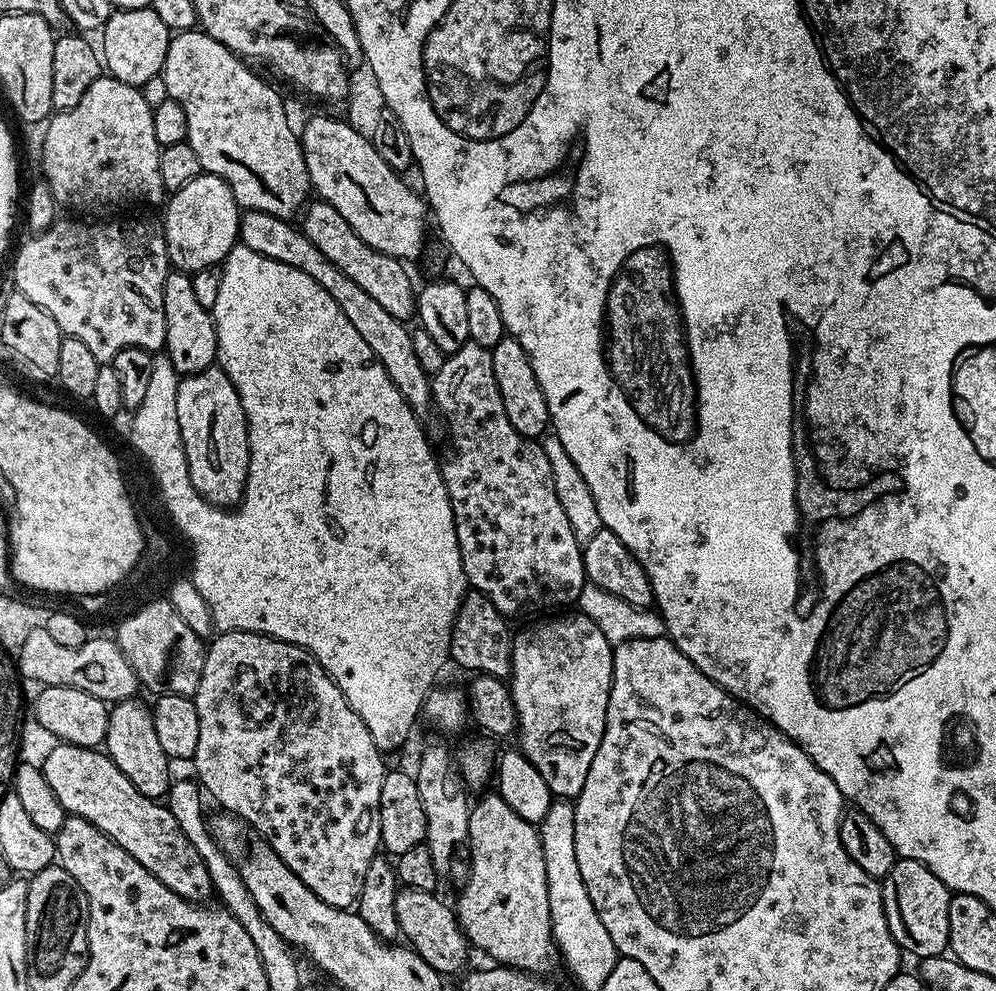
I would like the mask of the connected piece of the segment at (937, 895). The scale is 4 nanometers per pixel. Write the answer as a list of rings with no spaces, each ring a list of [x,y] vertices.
[[[897,859],[896,864],[882,877],[884,913],[890,934],[896,945],[905,953],[925,960],[945,955],[950,930],[950,902],[953,893],[922,862]]]

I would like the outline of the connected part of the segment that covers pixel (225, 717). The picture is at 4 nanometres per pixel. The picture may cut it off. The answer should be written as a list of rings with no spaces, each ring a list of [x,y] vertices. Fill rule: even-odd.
[[[220,632],[211,637],[204,653],[204,669],[202,682],[198,682],[198,690],[194,697],[198,710],[198,750],[194,757],[196,764],[195,779],[220,803],[225,812],[232,813],[245,820],[282,858],[284,865],[300,879],[322,902],[335,908],[351,909],[360,899],[362,882],[366,879],[366,870],[370,870],[370,862],[381,851],[380,843],[380,799],[382,798],[382,782],[386,775],[385,757],[380,747],[374,742],[370,730],[366,730],[366,722],[346,702],[342,690],[330,678],[327,670],[317,662],[304,648],[297,644],[288,644],[285,640],[275,640],[273,636],[263,636],[257,632]]]

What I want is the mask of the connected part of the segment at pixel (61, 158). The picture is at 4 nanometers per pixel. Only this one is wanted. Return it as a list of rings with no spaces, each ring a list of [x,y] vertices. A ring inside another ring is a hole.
[[[101,74],[97,80],[90,82],[90,90],[82,94],[78,106],[74,106],[65,112],[56,112],[47,121],[48,133],[44,136],[44,176],[43,179],[50,186],[52,196],[56,199],[57,205],[68,208],[77,208],[77,213],[96,212],[92,214],[108,214],[111,208],[124,208],[127,204],[160,204],[166,200],[166,193],[162,186],[162,173],[158,171],[158,158],[160,157],[161,146],[158,138],[154,138],[154,118],[152,117],[152,107],[146,102],[143,91],[135,84],[127,84],[121,80],[115,80],[113,76]]]

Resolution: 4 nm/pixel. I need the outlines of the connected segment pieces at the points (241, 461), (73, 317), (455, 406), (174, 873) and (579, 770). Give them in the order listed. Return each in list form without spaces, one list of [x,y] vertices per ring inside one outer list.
[[[219,366],[185,376],[176,388],[174,419],[188,463],[192,485],[217,506],[235,506],[248,481],[248,419],[234,382]]]
[[[58,218],[54,221],[45,232],[35,233],[20,248],[20,253],[16,256],[16,265],[12,268],[12,276],[16,279],[14,284],[15,291],[26,294],[26,298],[30,298],[30,302],[34,302],[34,306],[42,306],[42,310],[46,310],[46,314],[50,314],[50,318],[54,318],[54,322],[58,322],[61,333],[64,336],[73,336],[78,338],[78,342],[83,344],[94,353],[94,358],[98,358],[98,362],[102,366],[111,365],[112,359],[122,350],[127,348],[141,348],[153,354],[159,353],[164,348],[164,339],[166,338],[166,314],[164,313],[164,303],[162,302],[162,290],[166,286],[166,278],[170,271],[168,263],[168,251],[166,250],[166,238],[164,237],[164,225],[152,220],[108,220],[112,218],[96,218],[93,224],[87,224],[87,219],[76,218],[80,220],[64,220]]]
[[[471,342],[464,344],[462,350],[451,353],[445,359],[444,365],[436,376],[431,377],[431,381],[432,402],[435,411],[438,410],[444,415],[444,420],[448,423],[448,436],[452,439],[453,452],[449,454],[448,461],[446,459],[443,461],[442,471],[444,473],[444,485],[452,503],[465,581],[475,591],[481,592],[488,598],[497,607],[497,610],[507,618],[512,618],[515,612],[528,612],[531,608],[556,608],[552,610],[560,610],[563,609],[560,608],[563,604],[575,605],[579,601],[586,583],[582,540],[581,537],[574,534],[574,530],[570,530],[570,520],[555,493],[555,482],[550,470],[550,458],[546,458],[543,443],[539,439],[518,434],[518,430],[514,430],[514,426],[510,426],[510,418],[506,418],[506,406],[502,406],[502,394],[498,394],[498,382],[494,378],[491,351]]]
[[[58,742],[43,769],[50,790],[54,790],[67,815],[86,818],[86,822],[98,826],[102,834],[118,842],[126,854],[138,858],[174,894],[193,902],[207,901],[207,896],[213,895],[210,870],[206,870],[206,862],[194,850],[190,838],[182,834],[178,818],[160,800],[151,800],[139,792],[103,751]]]
[[[564,614],[553,615],[556,616],[553,620],[540,620],[537,624],[522,629],[520,633],[518,631],[515,633],[512,641],[510,687],[516,707],[518,737],[520,736],[519,751],[533,764],[539,783],[543,787],[545,784],[553,792],[551,794],[553,797],[575,798],[580,795],[582,786],[586,786],[586,774],[590,774],[590,762],[594,762],[594,754],[598,754],[598,746],[602,742],[602,734],[606,726],[606,706],[612,685],[612,653],[614,648],[613,645],[609,644],[606,634],[602,634],[602,630],[598,630],[598,626],[594,626],[594,622],[590,618],[586,618],[583,614],[575,614],[576,616],[560,615]]]

